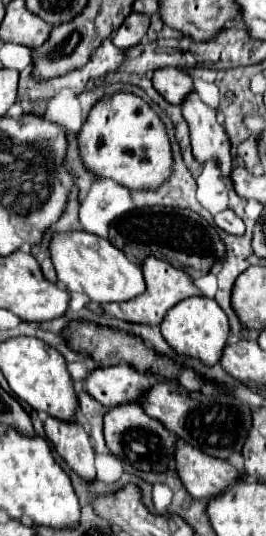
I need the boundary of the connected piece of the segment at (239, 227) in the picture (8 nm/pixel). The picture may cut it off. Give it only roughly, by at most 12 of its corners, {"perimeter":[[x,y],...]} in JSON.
{"perimeter":[[231,209],[215,215],[215,225],[243,235],[245,223]]}

